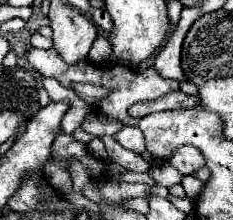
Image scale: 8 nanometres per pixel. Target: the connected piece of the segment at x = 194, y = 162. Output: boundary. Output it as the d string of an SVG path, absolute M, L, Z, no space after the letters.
M180 147L174 157L170 159L170 165L180 173L180 175L194 175L200 167L204 167L204 157L196 147Z

